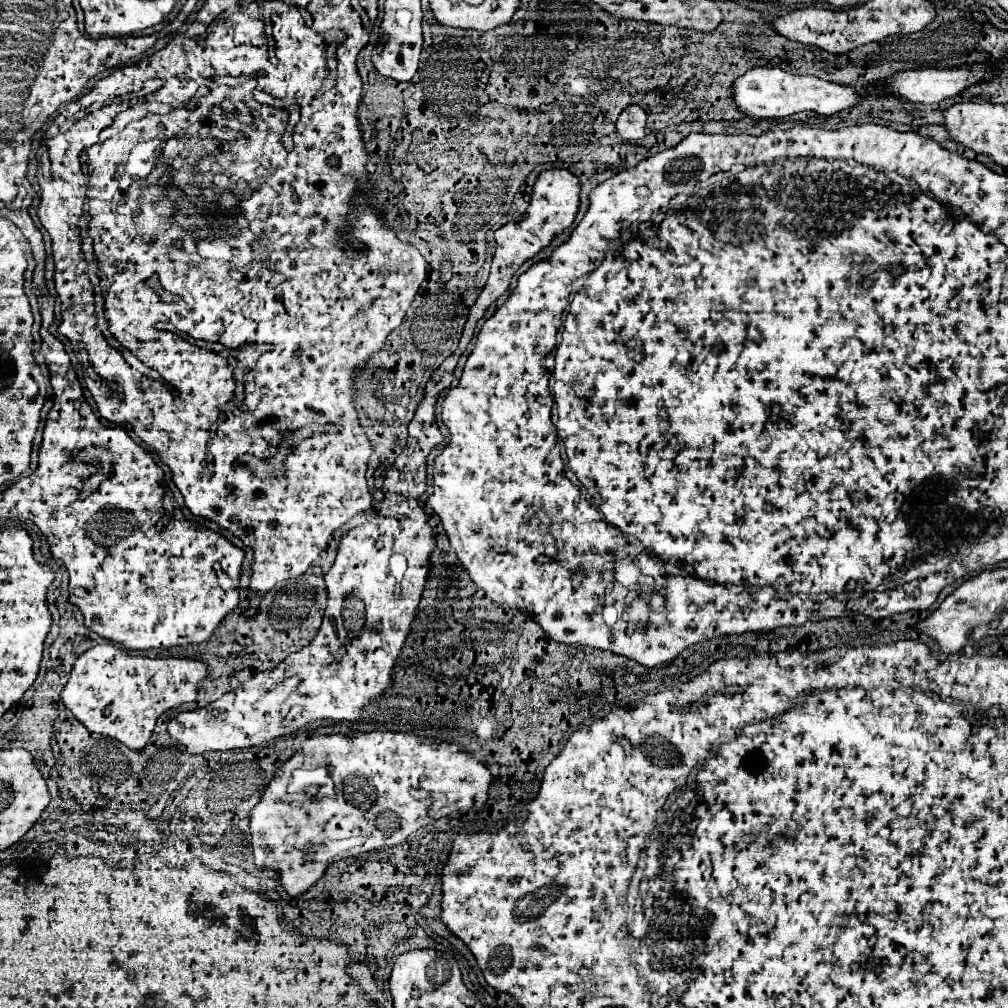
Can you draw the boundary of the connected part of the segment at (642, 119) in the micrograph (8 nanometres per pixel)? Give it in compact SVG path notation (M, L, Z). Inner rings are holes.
M638 105L626 107L624 113L620 113L616 131L624 141L638 141L646 135L646 111Z

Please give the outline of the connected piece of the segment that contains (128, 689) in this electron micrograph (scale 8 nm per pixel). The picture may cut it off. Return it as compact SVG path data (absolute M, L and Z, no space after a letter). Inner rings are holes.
M102 643L76 659L72 675L62 691L62 701L88 731L102 733L138 751L150 739L158 717L168 709L192 703L208 675L208 665L198 659L152 659L130 655L112 643Z

